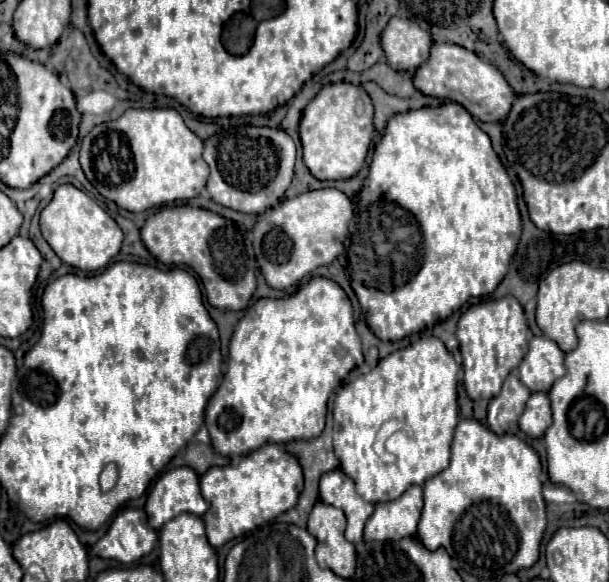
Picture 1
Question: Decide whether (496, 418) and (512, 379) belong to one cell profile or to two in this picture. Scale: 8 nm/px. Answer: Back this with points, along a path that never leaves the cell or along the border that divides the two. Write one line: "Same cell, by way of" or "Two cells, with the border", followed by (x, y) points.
Same cell, by way of (492, 416)

